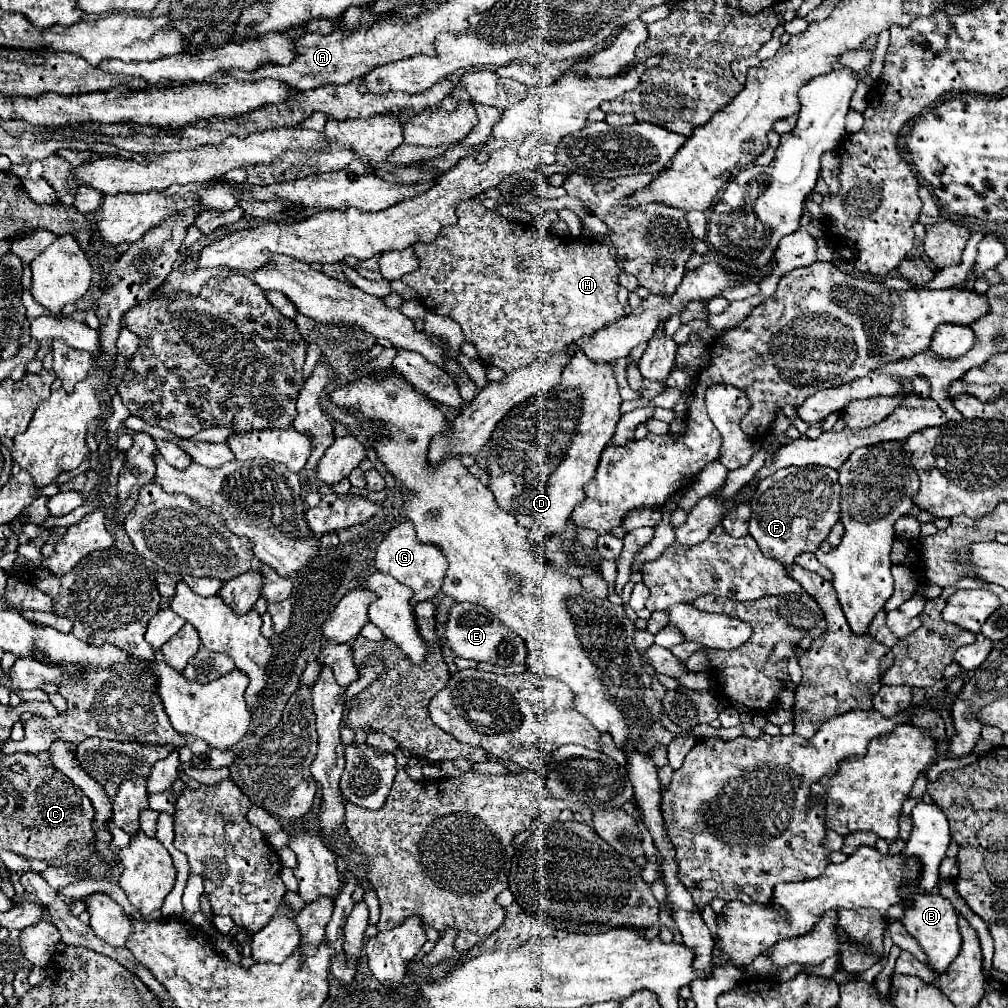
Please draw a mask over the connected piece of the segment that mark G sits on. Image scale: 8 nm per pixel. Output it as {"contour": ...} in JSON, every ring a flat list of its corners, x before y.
{"contour":[[405,518,405,522,397,524,387,534,387,538,379,544,377,556,375,556,375,568,383,574,391,574,401,584,409,586,413,590,411,604,417,604,421,600,433,600,437,596,437,592,441,590,443,576,445,576,445,556,439,546,435,548,433,544,421,544,415,536,413,522,409,518]]}

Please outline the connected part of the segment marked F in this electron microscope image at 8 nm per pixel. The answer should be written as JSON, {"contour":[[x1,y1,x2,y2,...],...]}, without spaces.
{"contour":[[789,466,777,470,773,476,767,476,759,482,755,496,751,500,751,520,749,534,757,540,765,556,773,556,781,564,793,564,795,556,801,552,815,552,819,544,829,536,831,528,839,522,839,482,837,470,817,468,817,466]]}

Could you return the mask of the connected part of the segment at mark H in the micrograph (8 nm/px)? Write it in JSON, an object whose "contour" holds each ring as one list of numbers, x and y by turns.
{"contour":[[473,200,461,202,455,214,457,224,445,226,437,234,437,240,431,244,413,244,421,264,401,280,417,290,429,312,455,320,465,340,475,344,479,358,487,366,497,366,509,374,535,360,545,360,549,354,565,350,569,342,591,336,625,316,625,308,617,302,617,276,621,268,607,244,599,240,561,238,541,226,501,218,497,210,487,210]]}

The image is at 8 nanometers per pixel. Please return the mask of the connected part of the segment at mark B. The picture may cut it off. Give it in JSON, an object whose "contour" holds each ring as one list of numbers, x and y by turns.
{"contour":[[915,894,913,900,905,908,905,916,903,916,901,922,903,922,905,930,911,932,911,936,917,938,919,946,925,950,925,954,927,954,929,962,933,964,935,972,939,972,939,974,945,972,961,950,961,934,959,934,959,926,957,926,957,912,951,906,951,902,945,900,939,894]]}

